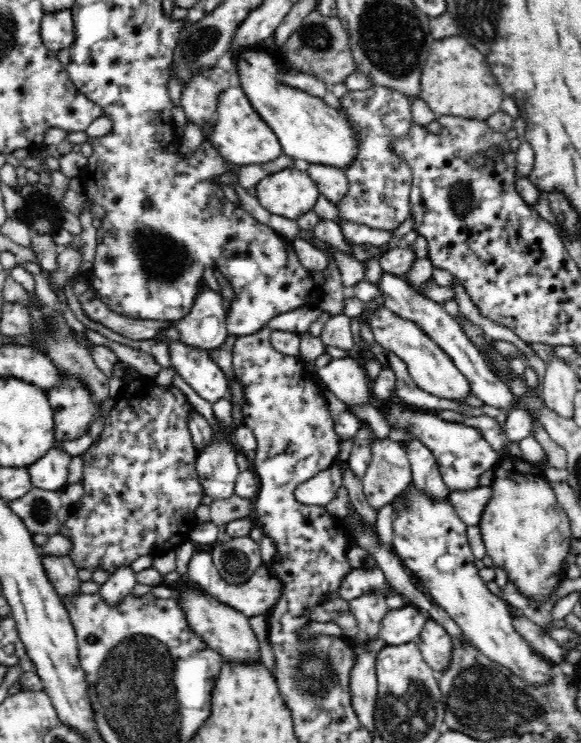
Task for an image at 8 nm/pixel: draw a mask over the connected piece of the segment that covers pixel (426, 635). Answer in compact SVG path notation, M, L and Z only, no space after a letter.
M433 619L427 620L419 639L415 640L424 660L437 672L448 668L452 658L452 637Z

